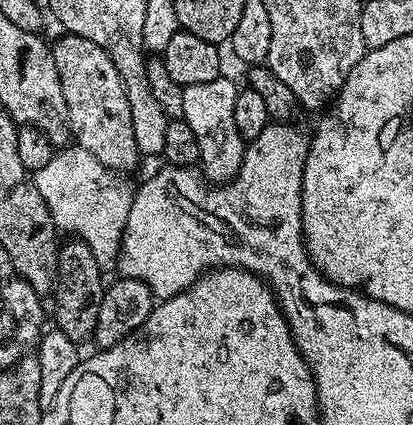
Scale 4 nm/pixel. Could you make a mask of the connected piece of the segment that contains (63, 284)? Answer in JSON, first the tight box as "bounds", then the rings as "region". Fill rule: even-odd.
{"bounds":[51,239,107,343],"region":[[[76,239],[60,246],[57,250],[57,279],[51,294],[53,300],[53,317],[56,328],[67,335],[67,339],[78,343],[92,338],[95,327],[99,323],[99,307],[103,303],[103,295],[107,288],[103,270],[95,263],[95,255],[91,255],[91,247]]]}

